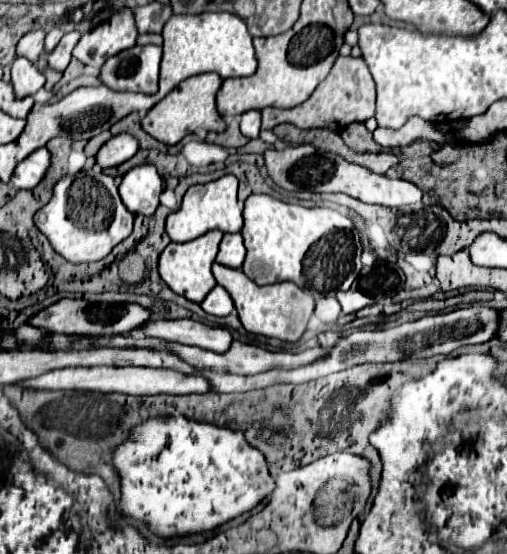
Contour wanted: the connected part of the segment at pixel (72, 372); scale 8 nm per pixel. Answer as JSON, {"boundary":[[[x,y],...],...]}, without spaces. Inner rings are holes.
{"boundary":[[[76,367],[76,369],[58,369],[44,375],[20,381],[24,389],[74,389],[74,391],[98,391],[98,393],[126,393],[126,395],[188,395],[188,393],[210,393],[212,387],[204,377],[186,375],[172,369],[152,369],[152,367]]]}

